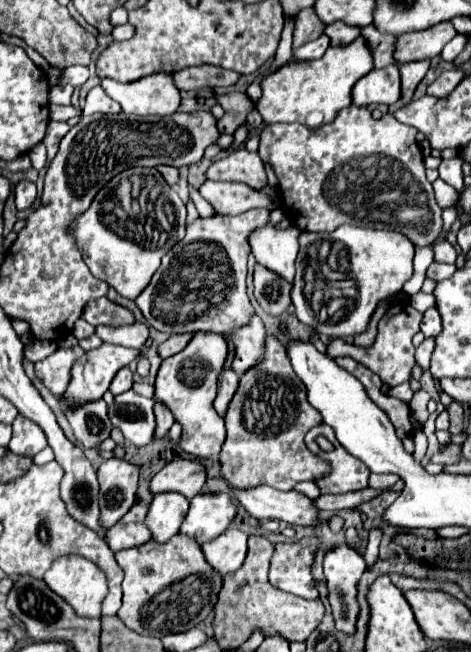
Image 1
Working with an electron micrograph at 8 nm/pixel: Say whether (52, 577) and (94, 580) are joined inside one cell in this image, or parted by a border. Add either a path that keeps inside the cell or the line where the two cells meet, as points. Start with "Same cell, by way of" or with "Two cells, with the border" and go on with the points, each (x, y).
Same cell, by way of (88, 588)

